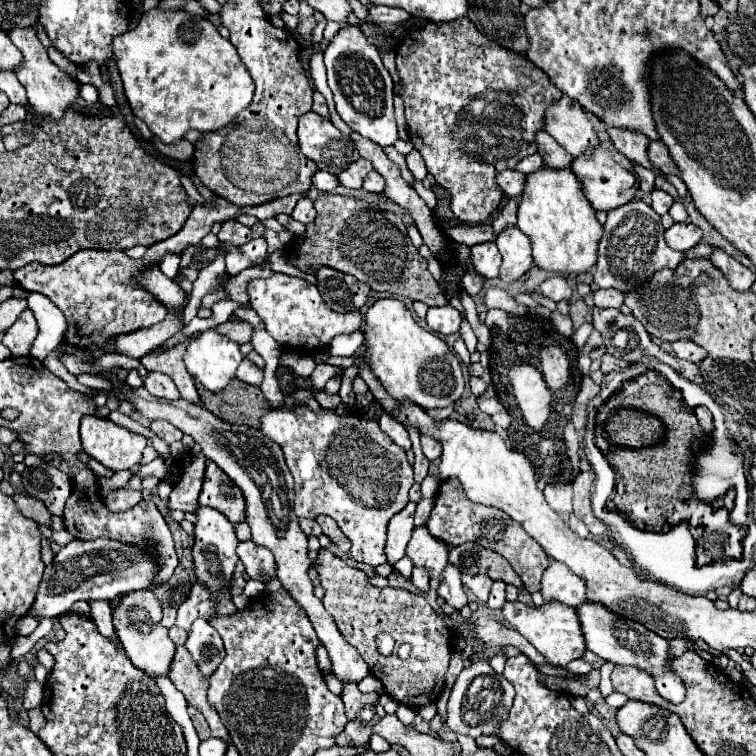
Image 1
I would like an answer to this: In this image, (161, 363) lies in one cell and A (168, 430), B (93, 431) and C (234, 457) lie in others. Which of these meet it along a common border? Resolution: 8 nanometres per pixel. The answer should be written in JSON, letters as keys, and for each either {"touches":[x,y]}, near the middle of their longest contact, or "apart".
{"A":"apart","B":"apart","C":{"touches":[190,401]}}

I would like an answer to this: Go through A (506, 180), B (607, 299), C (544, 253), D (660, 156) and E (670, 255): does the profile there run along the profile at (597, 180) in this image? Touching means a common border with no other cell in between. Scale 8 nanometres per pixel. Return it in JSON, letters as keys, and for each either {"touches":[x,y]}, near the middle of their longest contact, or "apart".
{"A":"apart","B":"apart","C":{"touches":[582,190]},"D":"apart","E":{"touches":[620,206]}}

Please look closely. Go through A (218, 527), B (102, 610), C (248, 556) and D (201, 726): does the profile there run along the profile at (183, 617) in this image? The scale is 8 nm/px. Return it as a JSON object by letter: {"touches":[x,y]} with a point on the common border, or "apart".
{"A":{"touches":[210,593]},"B":"apart","C":"apart","D":"apart"}

